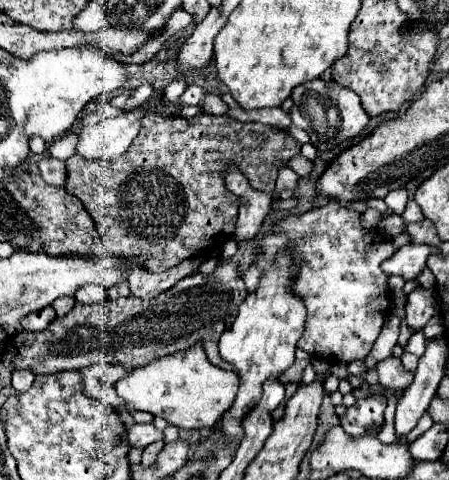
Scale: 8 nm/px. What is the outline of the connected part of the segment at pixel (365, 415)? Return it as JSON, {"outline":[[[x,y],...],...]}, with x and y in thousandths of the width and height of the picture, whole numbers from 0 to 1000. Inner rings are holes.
{"outline":[[[824,825],[797,833],[788,846],[771,850],[771,858],[757,867],[757,888],[766,888],[766,900],[780,908],[806,908],[824,892],[846,888],[855,879],[855,850],[860,850],[855,825]]]}

